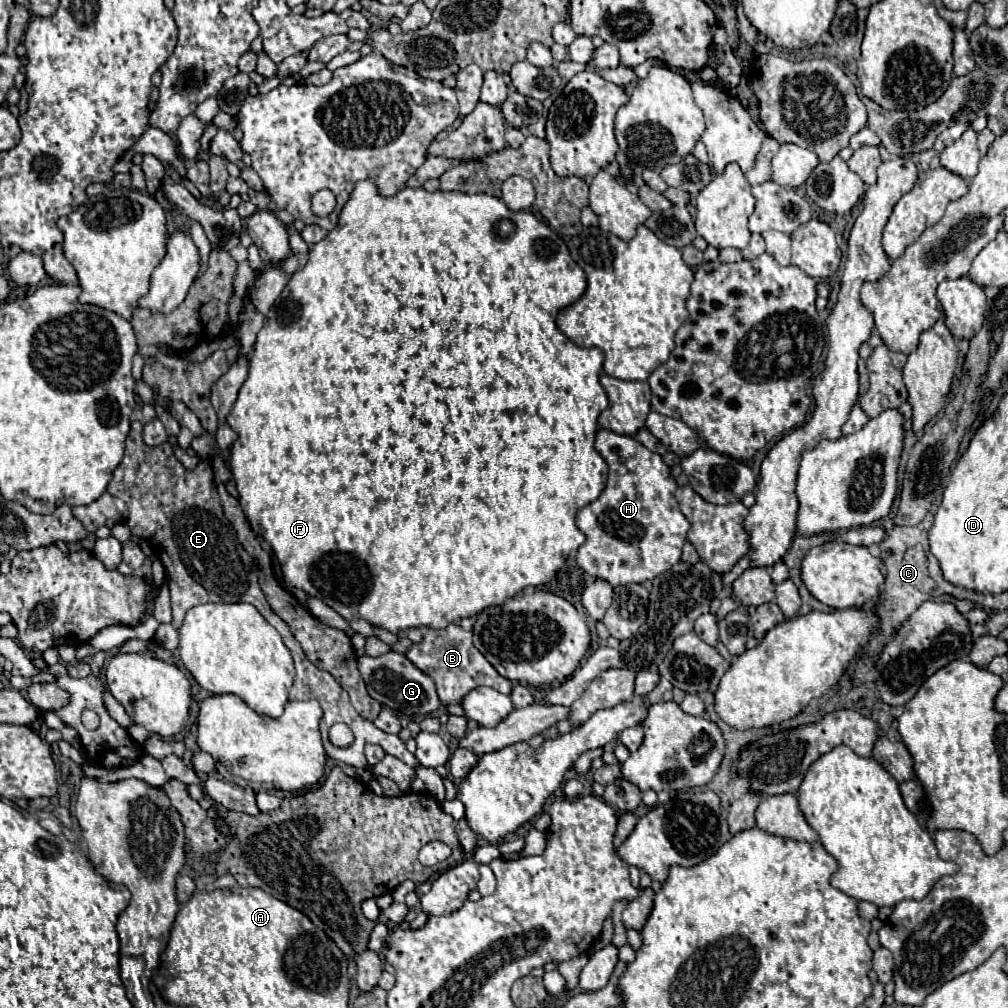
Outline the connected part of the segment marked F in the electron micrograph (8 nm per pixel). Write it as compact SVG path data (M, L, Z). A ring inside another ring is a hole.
M359 181L343 207L339 215L339 223L333 231L327 233L327 237L319 243L315 243L309 251L309 261L303 267L301 273L295 273L283 293L277 297L275 305L269 309L265 315L265 325L257 333L257 341L253 347L253 357L249 359L249 375L239 389L239 397L233 403L227 423L231 425L233 431L237 431L237 441L231 447L231 473L237 491L239 491L239 503L245 511L245 517L249 519L251 527L255 529L257 535L261 535L277 555L283 571L283 581L287 585L293 585L301 591L305 591L311 597L321 599L325 605L329 605L333 611L337 611L345 621L353 619L365 619L373 627L381 627L391 633L407 631L411 627L431 627L431 629L445 629L449 623L455 623L459 619L477 615L479 611L491 607L491 605L503 605L505 599L513 597L515 593L523 591L525 587L533 585L545 585L549 583L555 573L563 567L571 551L577 551L579 545L585 541L585 535L577 529L575 525L575 515L581 507L589 505L599 497L599 493L605 489L607 481L607 463L603 457L595 451L595 433L597 433L597 417L599 413L609 405L609 399L599 383L599 375L603 371L603 351L597 347L585 349L577 347L573 341L569 341L555 325L557 313L575 303L587 287L587 279L583 269L575 265L575 261L569 255L567 245L563 239L551 231L541 219L537 219L529 211L511 211L499 197L477 193L477 195L467 195L461 191L435 191L429 193L423 187L419 189L401 189L399 193L391 197L381 197L377 193L377 187L371 181Z

